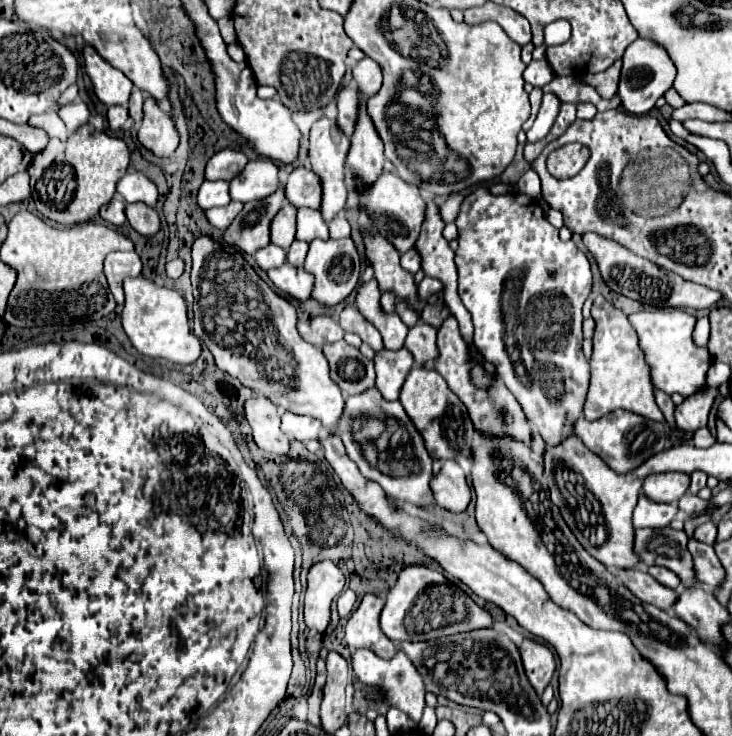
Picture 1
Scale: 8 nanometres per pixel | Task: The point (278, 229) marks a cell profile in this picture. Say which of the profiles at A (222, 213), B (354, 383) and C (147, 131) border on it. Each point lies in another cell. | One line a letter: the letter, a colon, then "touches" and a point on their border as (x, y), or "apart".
A: apart
B: apart
C: apart

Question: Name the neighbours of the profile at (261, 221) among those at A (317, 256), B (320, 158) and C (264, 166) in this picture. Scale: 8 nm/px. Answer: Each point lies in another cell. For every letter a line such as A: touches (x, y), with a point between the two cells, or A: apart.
A: apart
B: apart
C: touches (265, 196)

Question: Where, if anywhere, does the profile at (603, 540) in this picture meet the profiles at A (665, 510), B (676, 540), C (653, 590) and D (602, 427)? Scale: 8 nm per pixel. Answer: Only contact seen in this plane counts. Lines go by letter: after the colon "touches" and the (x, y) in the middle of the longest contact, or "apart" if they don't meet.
A: touches (632, 512)
B: touches (636, 551)
C: touches (629, 568)
D: touches (599, 456)

